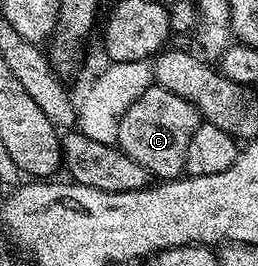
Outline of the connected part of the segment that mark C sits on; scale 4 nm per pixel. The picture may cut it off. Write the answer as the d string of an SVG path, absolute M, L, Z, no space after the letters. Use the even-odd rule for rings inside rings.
M153 84L146 92L142 92L142 96L138 96L138 100L134 100L134 104L130 104L130 108L122 116L116 145L126 156L130 156L130 160L138 160L138 164L142 164L142 168L146 168L153 179L179 178L185 173L186 148L190 148L190 138L200 127L201 121L200 113L196 111L194 104L182 100L182 96L174 96L174 92L166 88Z

